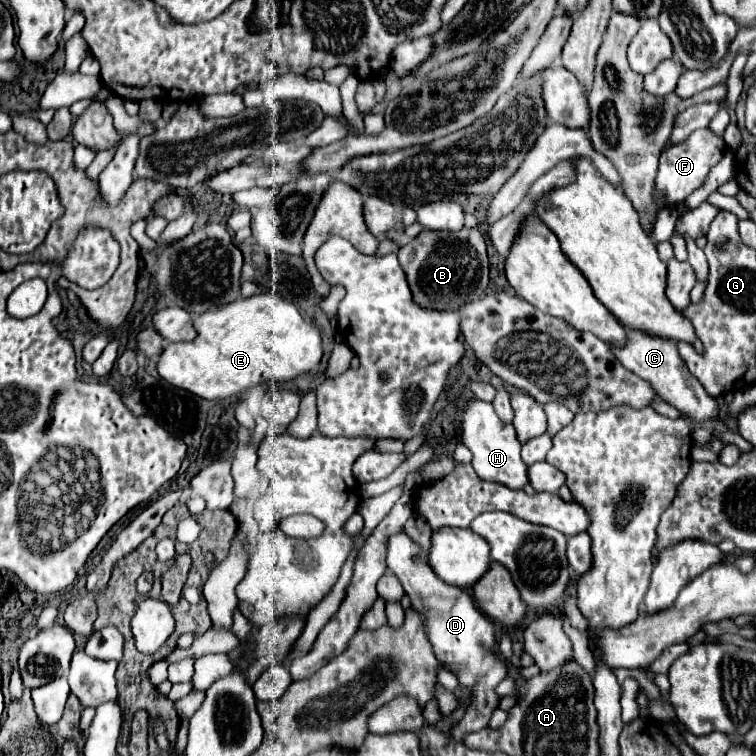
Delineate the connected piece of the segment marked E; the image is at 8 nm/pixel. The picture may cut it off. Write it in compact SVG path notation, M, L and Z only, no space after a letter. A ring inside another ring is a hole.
M258 293L250 299L238 299L218 311L202 313L194 319L198 337L192 343L166 343L158 361L158 373L174 387L186 389L202 399L218 401L240 395L266 381L292 381L314 371L322 359L322 339L316 325L304 321L292 301L276 293Z

